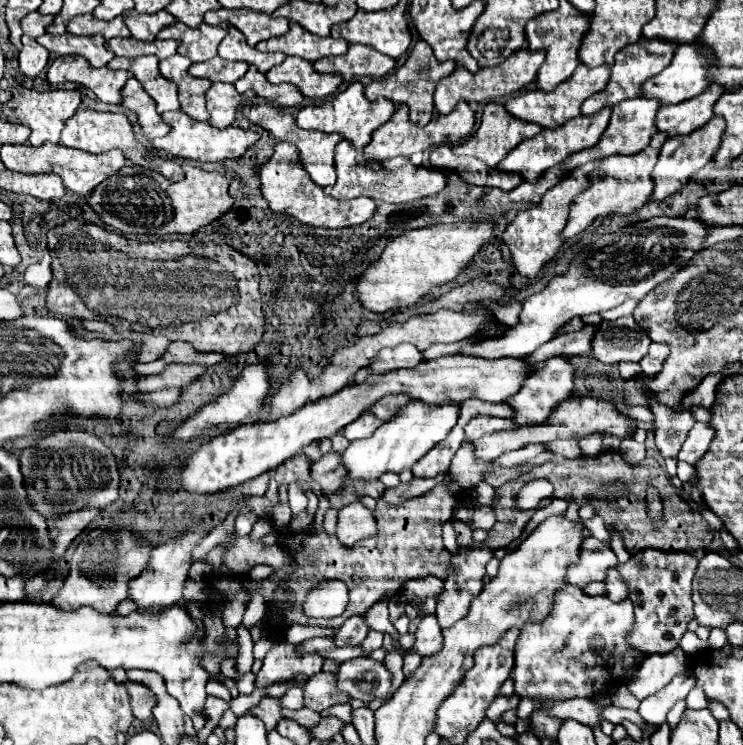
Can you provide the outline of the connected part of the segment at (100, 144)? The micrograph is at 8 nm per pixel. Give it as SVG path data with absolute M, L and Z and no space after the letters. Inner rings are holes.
M81 106L73 114L63 132L61 144L67 146L67 134L71 138L69 146L79 148L91 154L101 154L107 150L131 150L131 122L123 112L99 112L87 106Z

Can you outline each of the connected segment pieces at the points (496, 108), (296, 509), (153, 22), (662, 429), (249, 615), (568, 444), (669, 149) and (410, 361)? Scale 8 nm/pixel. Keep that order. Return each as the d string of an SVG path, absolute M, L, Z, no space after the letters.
M493 102L487 104L483 110L483 118L481 118L481 126L459 146L453 146L455 154L465 154L465 156L475 156L479 160L483 160L487 166L495 168L519 142L533 138L541 132L541 128L537 128L537 124L529 124L525 120L517 120L513 116L509 116L509 112L505 112L505 106L501 102Z
M298 483L288 485L288 504L293 516L304 511L307 507L308 499Z
M129 10L123 14L123 20L131 30L131 36L137 40L153 40L161 28L175 22L175 18L167 10L155 14L141 14L137 10Z
M651 400L651 412L655 414L655 444L663 458L675 458L681 450L681 444L687 438L687 432L693 428L695 418L691 412L673 412L671 408L665 408L657 404L657 400Z
M253 592L251 596L253 596L251 604L247 606L247 610L243 614L243 620L241 620L241 626L247 628L247 630L259 626L265 620L265 614L267 614L267 606L265 606L265 602L261 598L261 592Z
M553 440L553 442L547 442L545 448L563 458L579 458L581 456L581 448L579 448L577 440Z
M713 116L713 118L709 120L709 124L705 124L705 126L697 128L697 130L693 130L691 134L669 138L669 140L663 144L663 148L661 148L661 152L659 152L659 160L657 160L657 164L655 164L653 172L651 172L651 178L653 178L653 182L655 182L655 190L653 190L653 194L651 194L651 200L661 202L663 198L667 198L667 196L675 194L677 190L681 190L681 186L683 186L685 182L689 182L689 178L691 178L699 168L703 168L703 166L711 160L713 152L715 152L715 150L719 148L719 144L721 144L721 134L723 134L723 130L725 130L725 120L719 118L719 116Z
M399 344L395 348L383 348L371 362L369 370L373 374L385 374L397 368L413 368L423 360L423 354L413 344Z

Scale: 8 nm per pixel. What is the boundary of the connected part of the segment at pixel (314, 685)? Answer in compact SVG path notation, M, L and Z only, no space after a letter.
M319 672L305 684L305 708L321 714L333 704L349 702L347 694L341 694L335 686L335 676L331 672Z

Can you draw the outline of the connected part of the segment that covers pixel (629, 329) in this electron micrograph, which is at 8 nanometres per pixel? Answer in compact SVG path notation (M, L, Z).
M623 316L613 326L601 324L593 338L593 352L603 364L641 362L649 352L649 344L649 334L637 328L633 316Z

